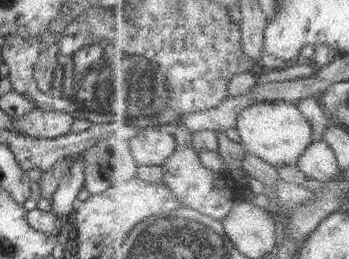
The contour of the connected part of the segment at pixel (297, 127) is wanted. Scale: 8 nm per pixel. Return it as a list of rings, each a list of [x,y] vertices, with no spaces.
[[[286,101],[253,103],[242,112],[237,129],[249,152],[277,167],[298,164],[310,146],[317,141],[314,124],[307,119],[302,108],[298,103]]]

